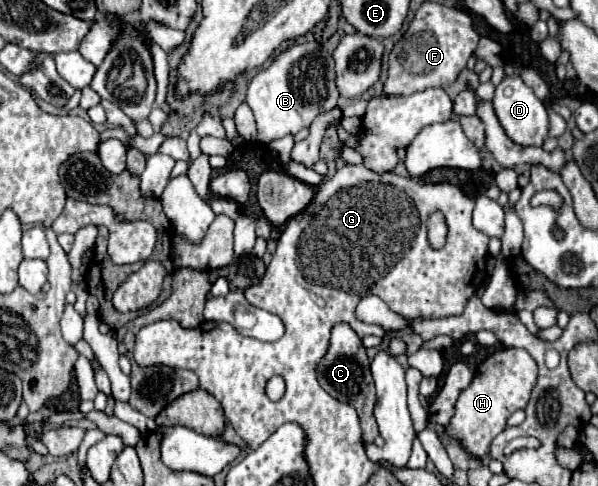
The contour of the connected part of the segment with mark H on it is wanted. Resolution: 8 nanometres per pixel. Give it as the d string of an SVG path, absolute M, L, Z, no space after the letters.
M515 347L498 349L480 363L472 383L462 391L456 411L444 427L444 435L458 443L468 455L476 459L486 457L490 453L492 439L506 427L508 417L516 409L524 409L528 405L537 377L537 363L526 350Z

